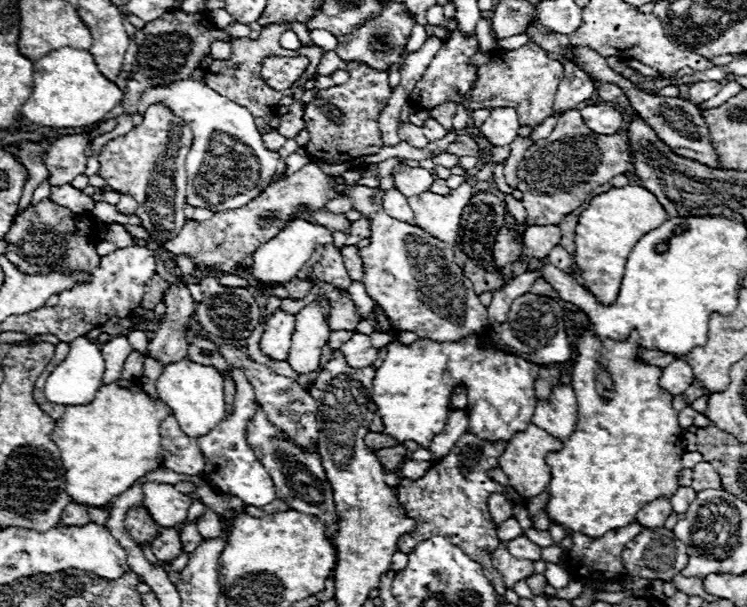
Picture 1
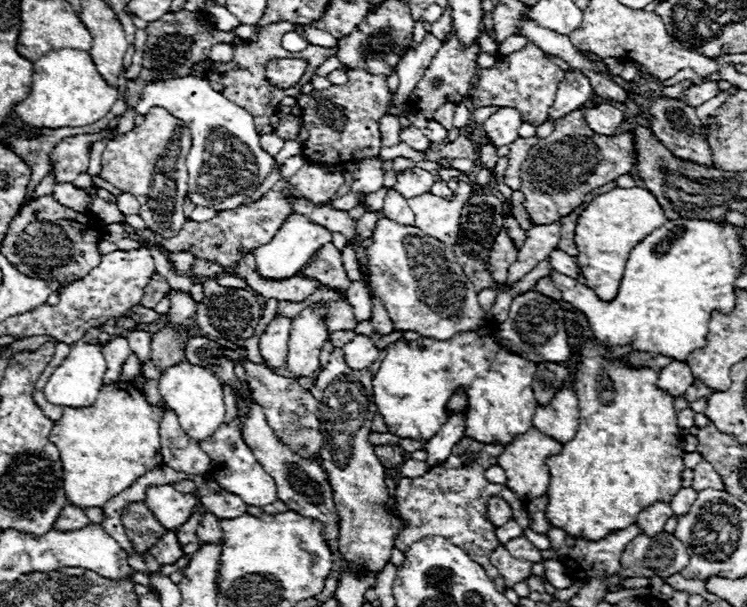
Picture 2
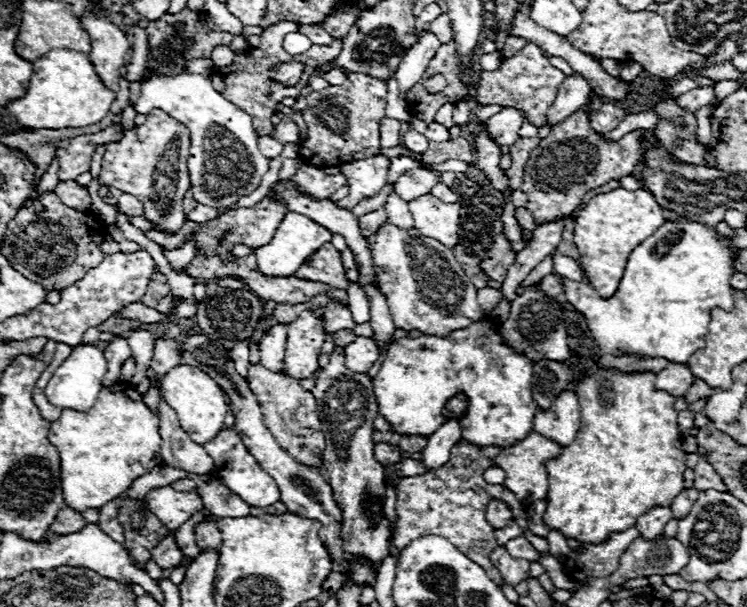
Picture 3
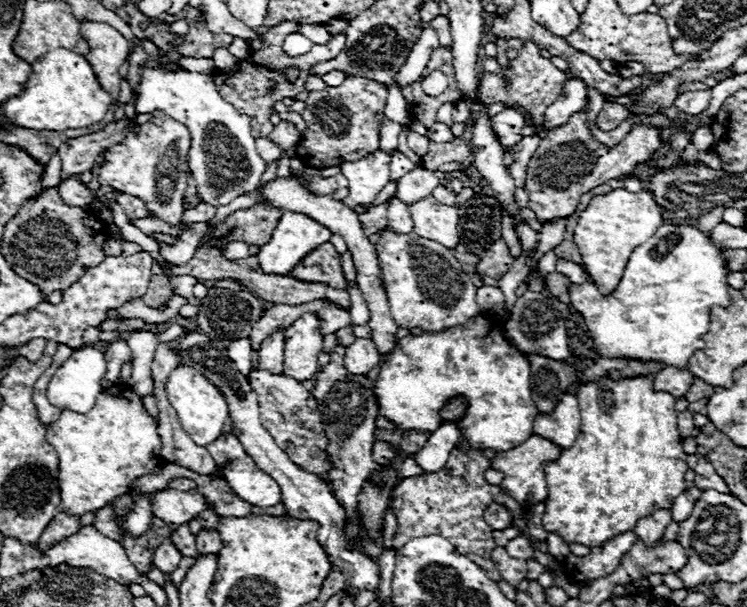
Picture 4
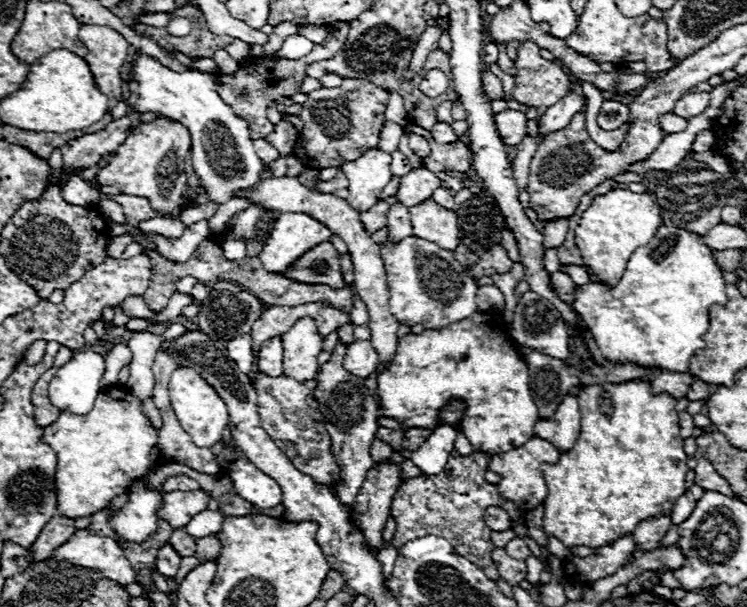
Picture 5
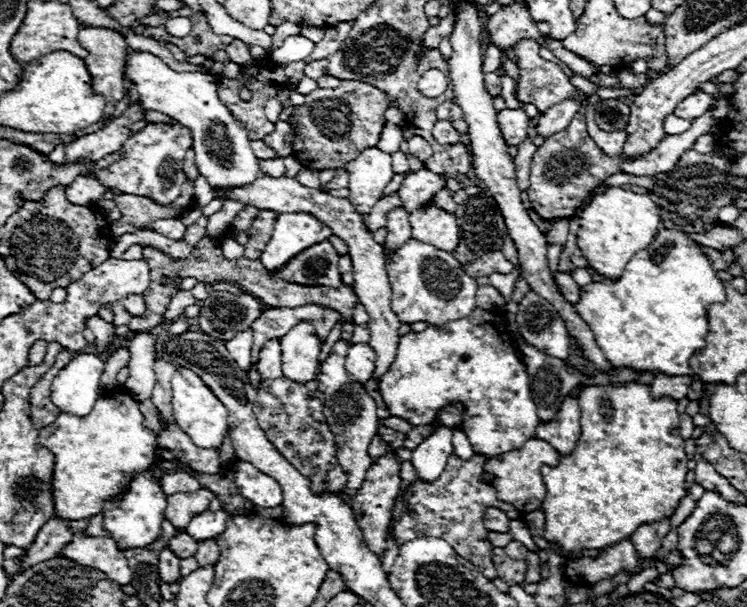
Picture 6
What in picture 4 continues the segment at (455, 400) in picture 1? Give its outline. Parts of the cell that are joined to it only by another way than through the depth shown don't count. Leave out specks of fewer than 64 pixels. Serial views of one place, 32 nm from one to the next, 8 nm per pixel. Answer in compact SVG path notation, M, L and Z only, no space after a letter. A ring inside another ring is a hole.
M454 398L440 410L440 416L444 418L444 422L458 422L464 416L464 412L466 412L464 398Z

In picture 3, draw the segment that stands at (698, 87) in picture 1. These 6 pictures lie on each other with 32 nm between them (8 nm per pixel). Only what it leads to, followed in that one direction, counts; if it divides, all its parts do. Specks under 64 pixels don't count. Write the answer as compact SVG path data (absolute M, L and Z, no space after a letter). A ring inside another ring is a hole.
M704 86L704 88L696 88L696 90L684 92L682 96L676 98L676 104L678 104L682 110L698 112L702 106L710 104L712 98L714 98L714 88L712 88L712 86Z

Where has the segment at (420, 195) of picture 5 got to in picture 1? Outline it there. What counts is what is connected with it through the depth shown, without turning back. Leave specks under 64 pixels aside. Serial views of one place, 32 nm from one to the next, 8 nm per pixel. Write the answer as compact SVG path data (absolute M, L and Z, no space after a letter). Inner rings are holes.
M410 166L394 168L392 176L394 176L396 190L400 190L406 198L430 190L430 186L432 186L432 182L436 178L434 174L430 174L424 168L410 168Z

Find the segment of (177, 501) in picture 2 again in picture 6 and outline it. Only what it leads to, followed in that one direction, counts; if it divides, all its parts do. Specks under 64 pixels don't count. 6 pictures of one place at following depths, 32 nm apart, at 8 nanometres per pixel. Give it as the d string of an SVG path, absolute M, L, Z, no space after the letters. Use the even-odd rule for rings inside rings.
M200 488L200 492L190 492L190 494L176 494L176 496L168 496L168 512L164 516L168 516L168 520L176 526L176 528L184 528L188 526L188 522L208 510L210 502L214 500L214 492Z

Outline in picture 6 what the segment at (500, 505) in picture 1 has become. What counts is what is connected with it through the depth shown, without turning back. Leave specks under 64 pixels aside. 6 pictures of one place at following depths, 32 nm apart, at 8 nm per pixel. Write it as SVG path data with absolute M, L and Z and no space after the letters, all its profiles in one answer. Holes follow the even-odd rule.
M496 508L484 512L484 526L490 532L508 532L508 522L510 522L510 518Z

